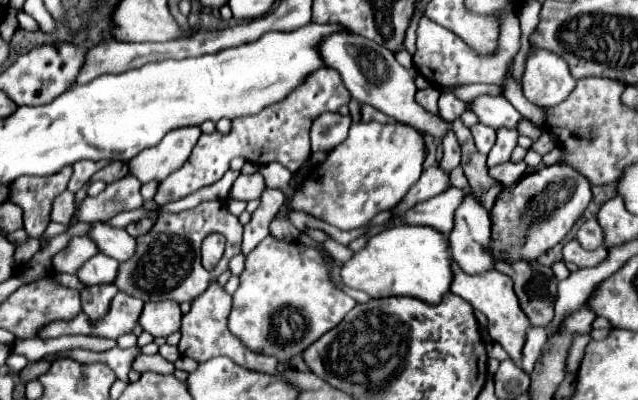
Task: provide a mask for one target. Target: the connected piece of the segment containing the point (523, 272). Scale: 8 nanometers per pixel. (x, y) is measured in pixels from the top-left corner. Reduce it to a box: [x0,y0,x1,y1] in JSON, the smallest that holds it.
[495,262,557,326]

